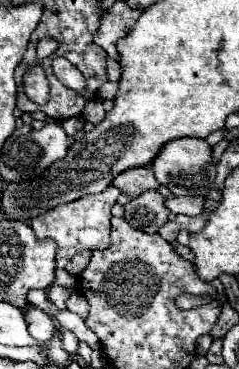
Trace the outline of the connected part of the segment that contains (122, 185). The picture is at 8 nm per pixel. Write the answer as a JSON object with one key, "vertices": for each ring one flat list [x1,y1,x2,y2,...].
{"vertices":[[143,166,143,168,127,170,125,174,119,174,119,176,113,180,113,186,117,186,117,188,121,190,117,202,119,202,119,204,127,204,129,200,137,198,137,196,143,194,145,190,157,188,157,180,153,178,151,166]]}

